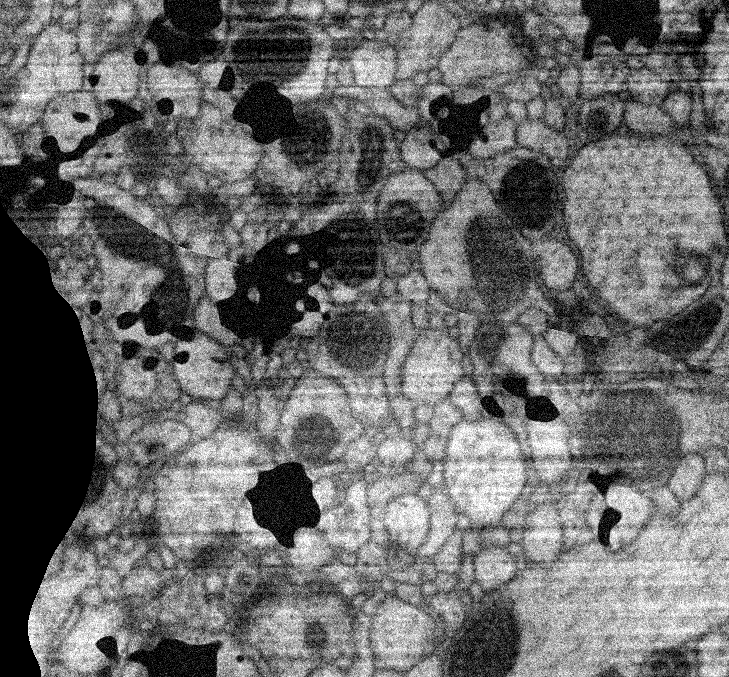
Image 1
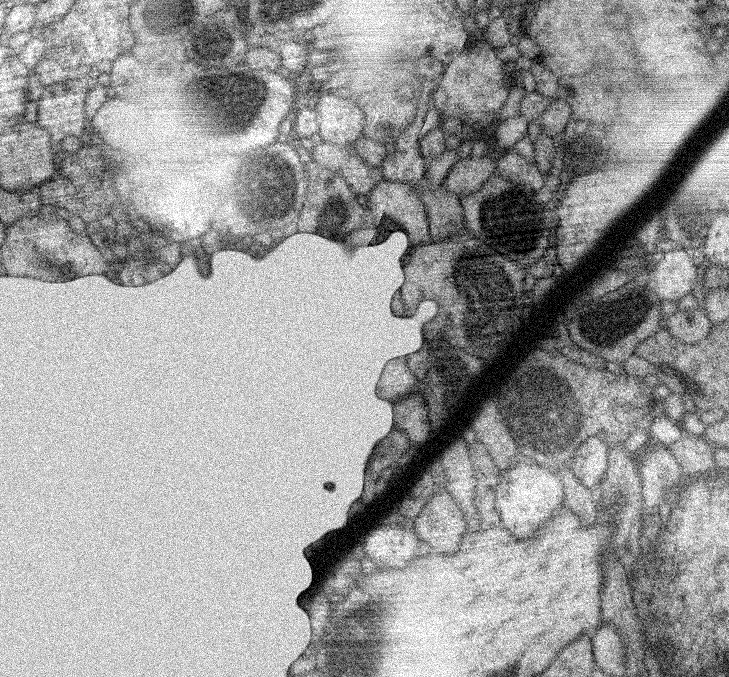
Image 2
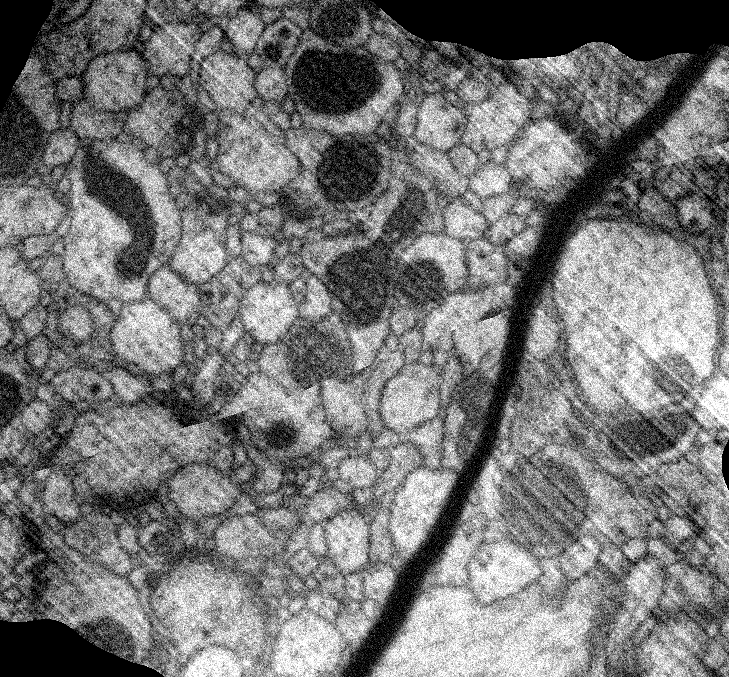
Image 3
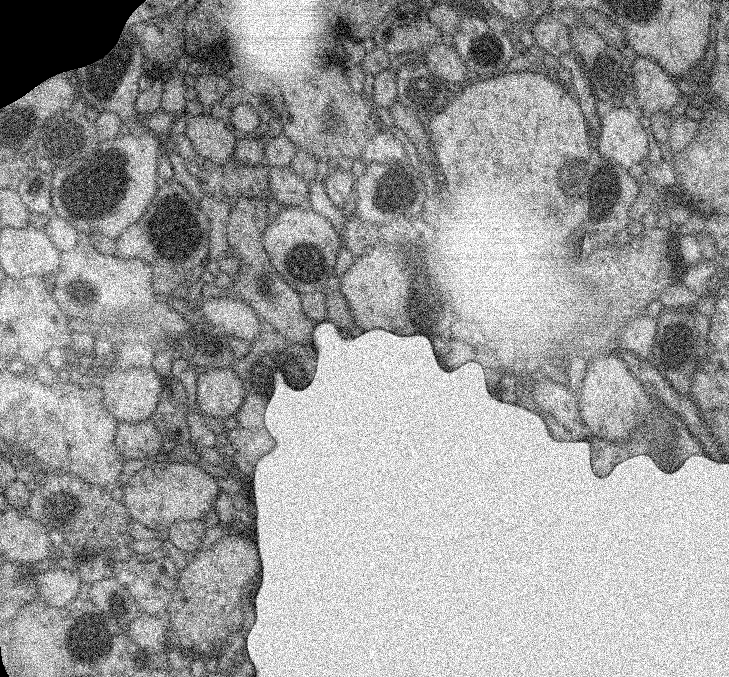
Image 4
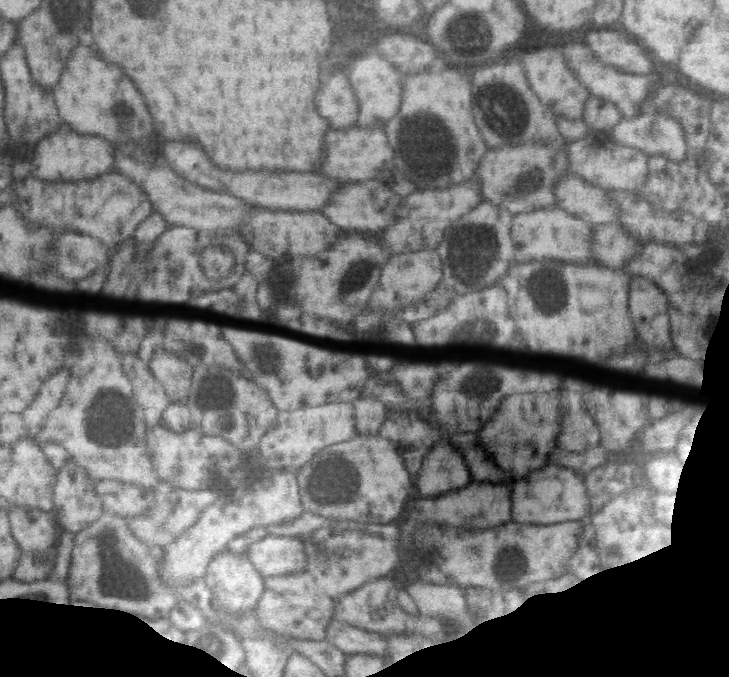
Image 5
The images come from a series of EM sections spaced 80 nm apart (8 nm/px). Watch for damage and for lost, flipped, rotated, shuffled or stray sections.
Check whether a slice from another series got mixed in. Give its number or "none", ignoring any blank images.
5

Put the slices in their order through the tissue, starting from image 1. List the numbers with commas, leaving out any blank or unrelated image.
1, 3, 2, 4

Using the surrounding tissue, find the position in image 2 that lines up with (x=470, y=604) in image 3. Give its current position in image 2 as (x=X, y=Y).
(x=505, y=538)

